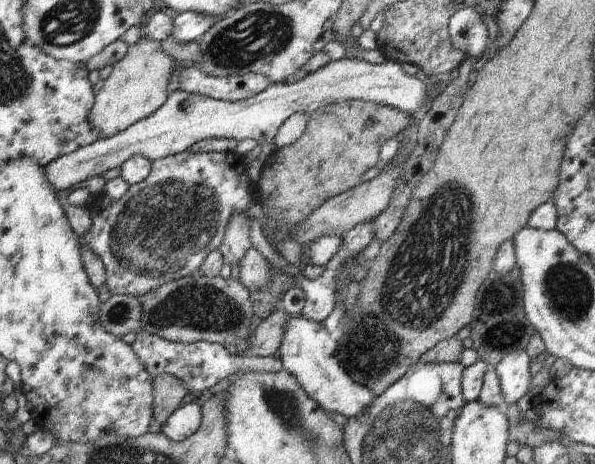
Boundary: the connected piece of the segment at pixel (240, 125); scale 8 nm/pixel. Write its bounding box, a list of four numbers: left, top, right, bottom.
[44,59,428,190]

